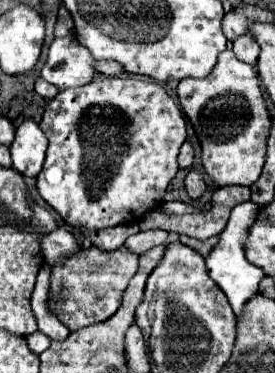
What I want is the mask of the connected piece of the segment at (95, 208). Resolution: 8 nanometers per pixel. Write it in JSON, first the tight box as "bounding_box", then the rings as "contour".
{"bounding_box":[38,75,186,231],"contour":[[[134,75],[98,77],[88,85],[60,91],[46,105],[40,129],[50,145],[44,169],[38,175],[38,191],[66,225],[88,231],[138,223],[148,211],[158,209],[170,181],[180,169],[178,151],[186,141],[186,121],[166,89]]]}

